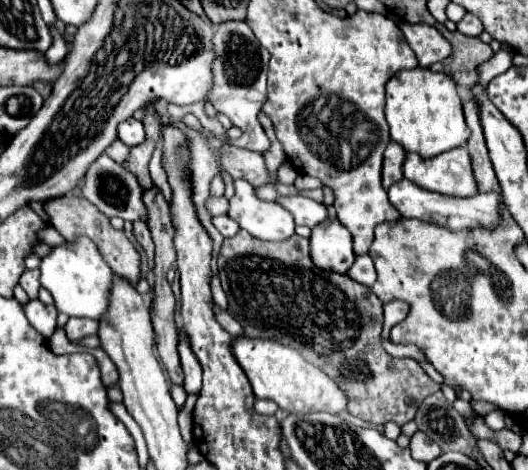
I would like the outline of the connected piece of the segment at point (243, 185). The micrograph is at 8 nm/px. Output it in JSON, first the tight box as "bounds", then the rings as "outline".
{"bounds":[227,179,295,241],"outline":[[[245,179],[235,181],[235,195],[229,199],[227,215],[239,223],[241,229],[249,231],[253,237],[261,241],[285,241],[295,233],[295,221],[287,209],[277,205],[275,201],[263,201],[253,195],[253,185]]]}

